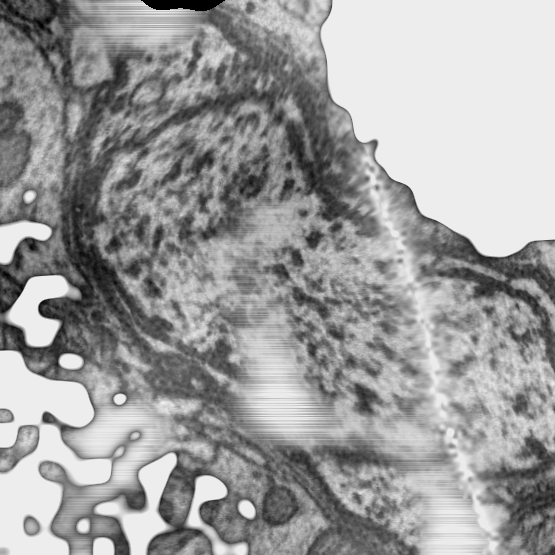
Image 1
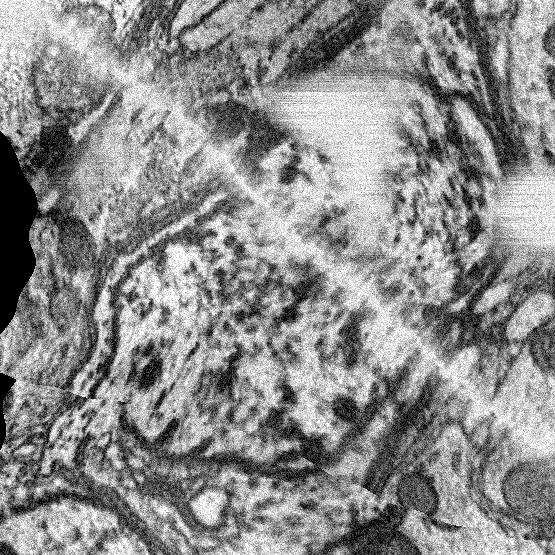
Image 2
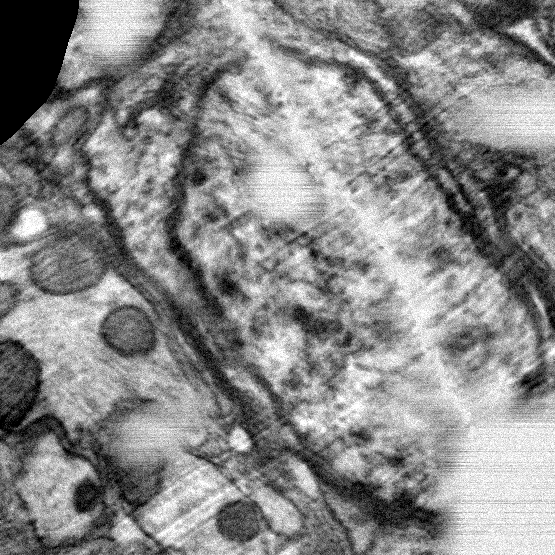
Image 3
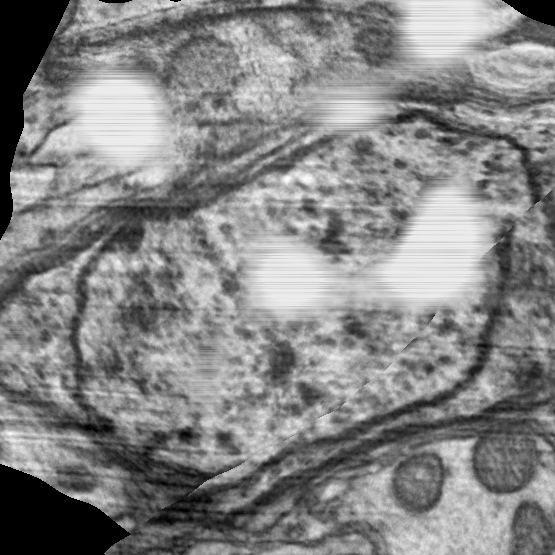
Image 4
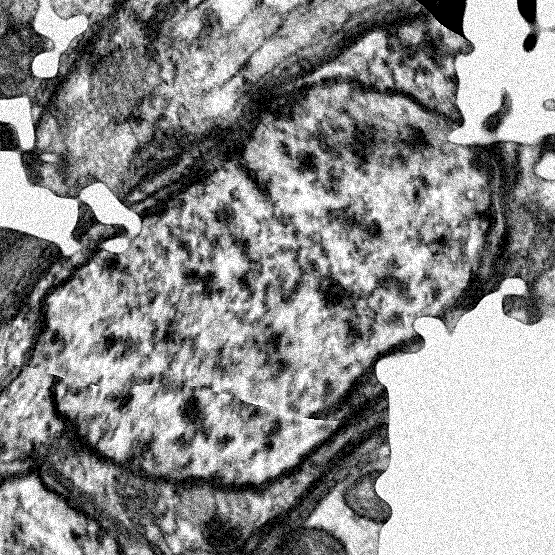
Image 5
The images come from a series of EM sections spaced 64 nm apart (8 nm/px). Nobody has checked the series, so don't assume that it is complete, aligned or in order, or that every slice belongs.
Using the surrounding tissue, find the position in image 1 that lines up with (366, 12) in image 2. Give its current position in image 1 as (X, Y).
(239, 30)

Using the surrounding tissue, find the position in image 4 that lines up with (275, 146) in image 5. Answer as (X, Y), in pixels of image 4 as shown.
(165, 245)

